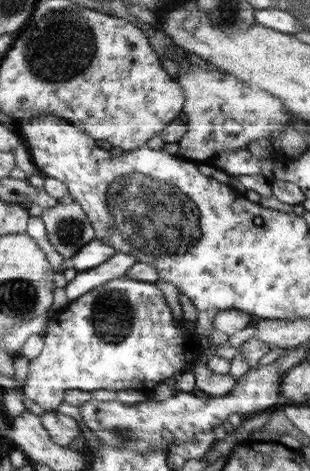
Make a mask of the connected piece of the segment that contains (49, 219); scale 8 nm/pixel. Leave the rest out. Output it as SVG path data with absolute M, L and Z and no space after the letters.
M58 203L56 207L43 209L41 218L52 247L68 262L83 245L95 239L94 228L78 203Z

